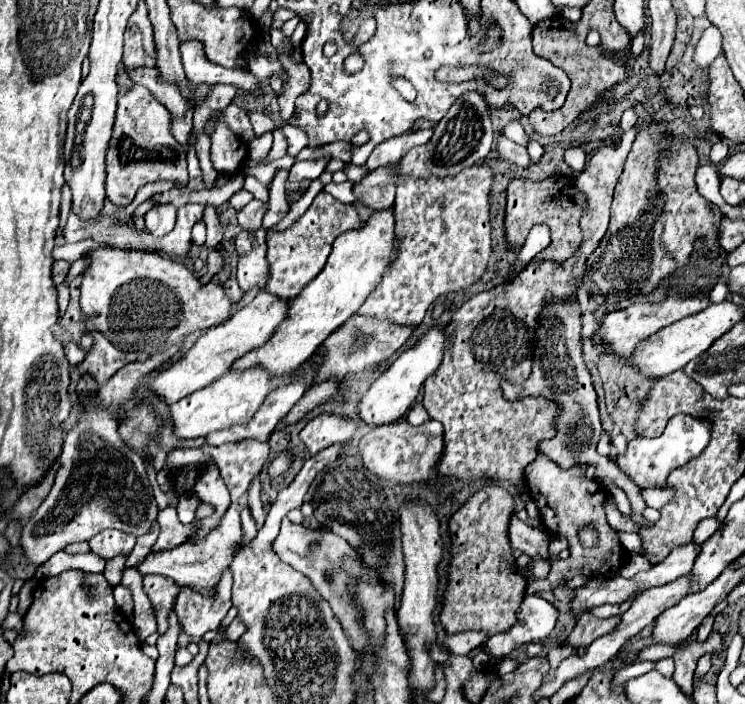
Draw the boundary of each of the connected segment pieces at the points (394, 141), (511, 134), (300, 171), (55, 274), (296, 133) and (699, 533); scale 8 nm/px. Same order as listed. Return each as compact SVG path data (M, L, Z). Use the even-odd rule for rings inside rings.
M427 128L416 130L416 132L408 132L408 134L400 134L400 136L394 136L390 140L384 140L374 148L374 152L366 160L364 168L372 170L372 168L378 168L378 166L384 166L384 164L396 164L412 146L419 146L428 142L432 134L433 129Z
M520 118L510 120L510 122L506 124L506 128L504 128L504 134L506 134L512 142L526 146L526 136L524 136L524 128L522 128L522 124L520 124Z
M320 158L320 160L304 160L304 162L296 162L292 168L290 168L290 176L288 176L288 182L300 182L304 178L318 178L322 172L324 172L324 166L330 158Z
M56 260L56 262L54 262L54 266L52 266L52 280L54 280L56 286L64 282L64 278L66 278L66 274L68 274L68 266L70 266L70 264L64 262L64 260Z
M282 124L280 130L288 140L288 154L296 156L308 144L308 136L304 136L302 128L296 128L296 126L290 126L290 124Z
M708 518L708 520L702 520L698 526L696 526L696 532L694 532L694 544L696 546L700 546L704 540L708 540L708 536L710 536L710 532L714 530L714 528L718 528L720 526L720 522L716 520L716 518Z

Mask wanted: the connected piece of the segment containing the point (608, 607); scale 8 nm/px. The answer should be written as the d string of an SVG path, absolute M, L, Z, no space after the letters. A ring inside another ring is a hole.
M630 598L630 600L624 600L622 604L602 604L600 608L596 608L596 610L592 610L592 614L596 614L598 618L610 618L610 616L616 616L616 614L622 614L630 604L632 604L632 600L634 598Z

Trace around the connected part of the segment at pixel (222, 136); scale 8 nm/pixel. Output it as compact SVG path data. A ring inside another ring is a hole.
M222 122L212 132L210 158L220 174L236 174L246 158L246 144Z

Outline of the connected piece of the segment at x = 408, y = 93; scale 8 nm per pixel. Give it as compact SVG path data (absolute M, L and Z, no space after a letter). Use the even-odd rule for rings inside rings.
M404 78L394 79L394 88L398 90L400 95L409 102L413 102L416 97L416 91L412 84Z

